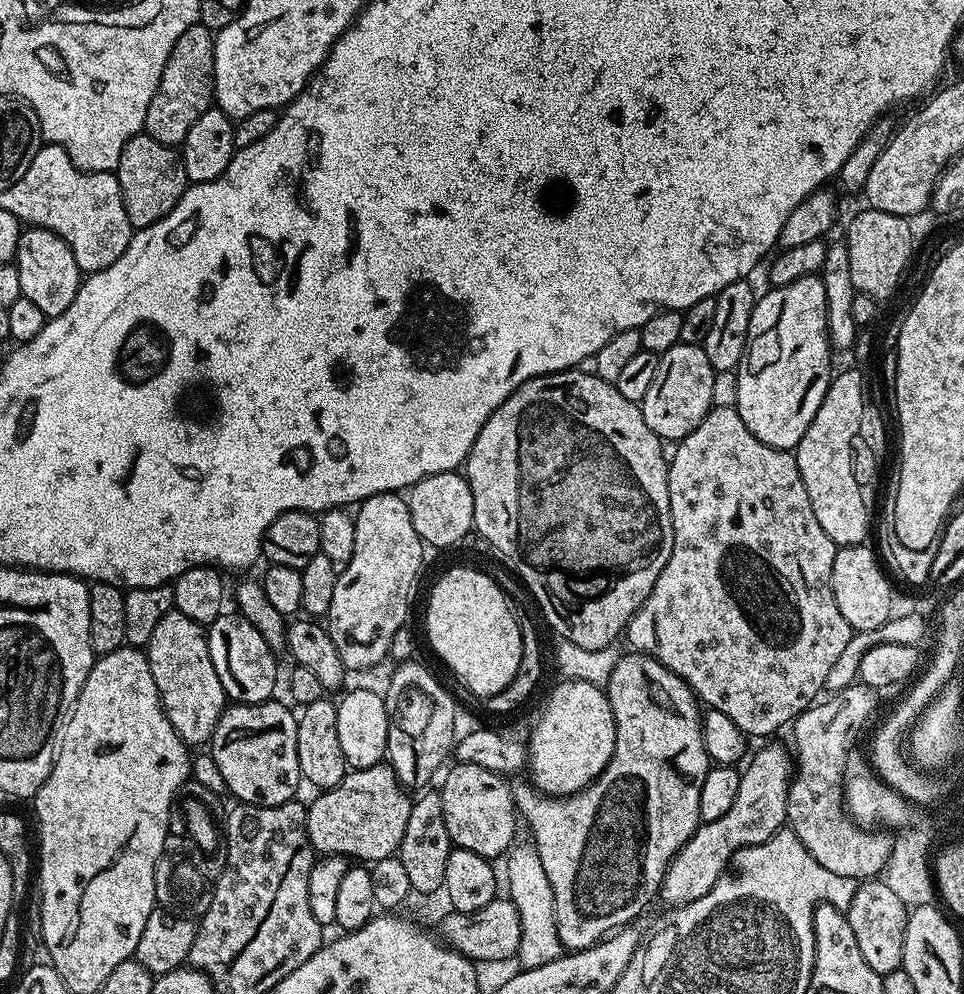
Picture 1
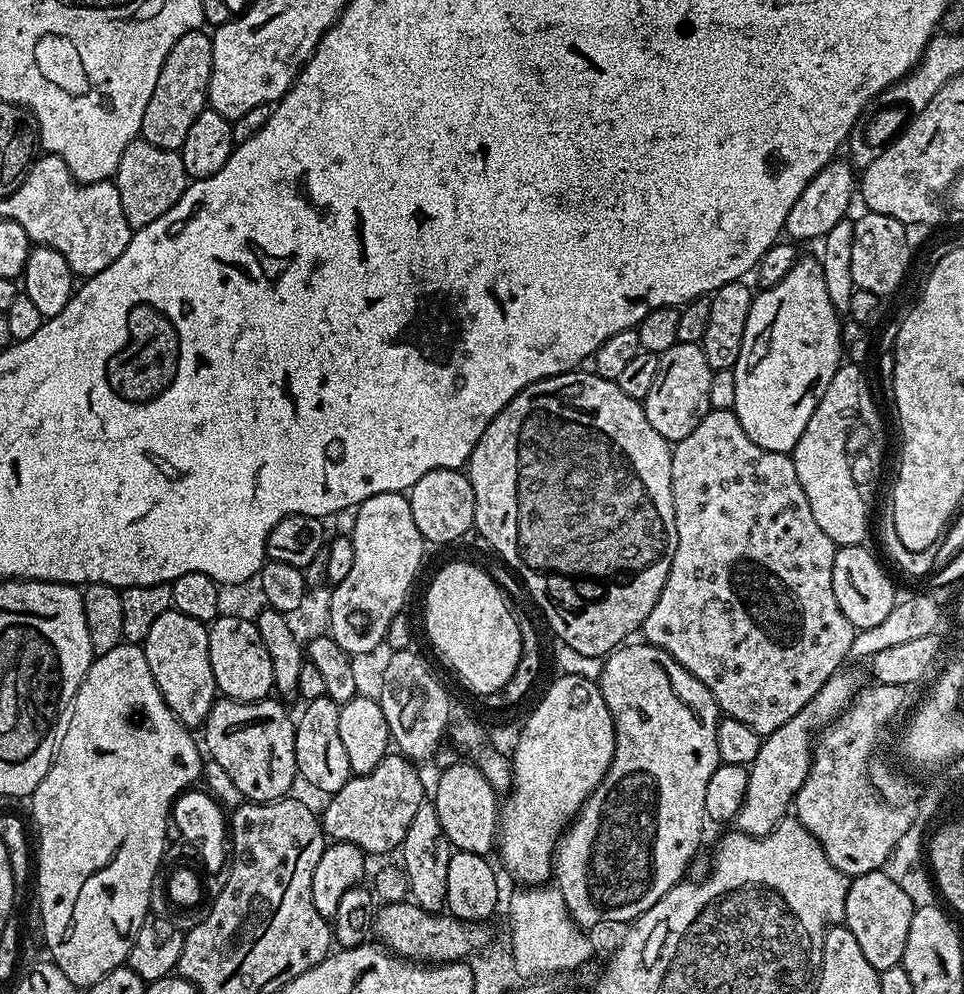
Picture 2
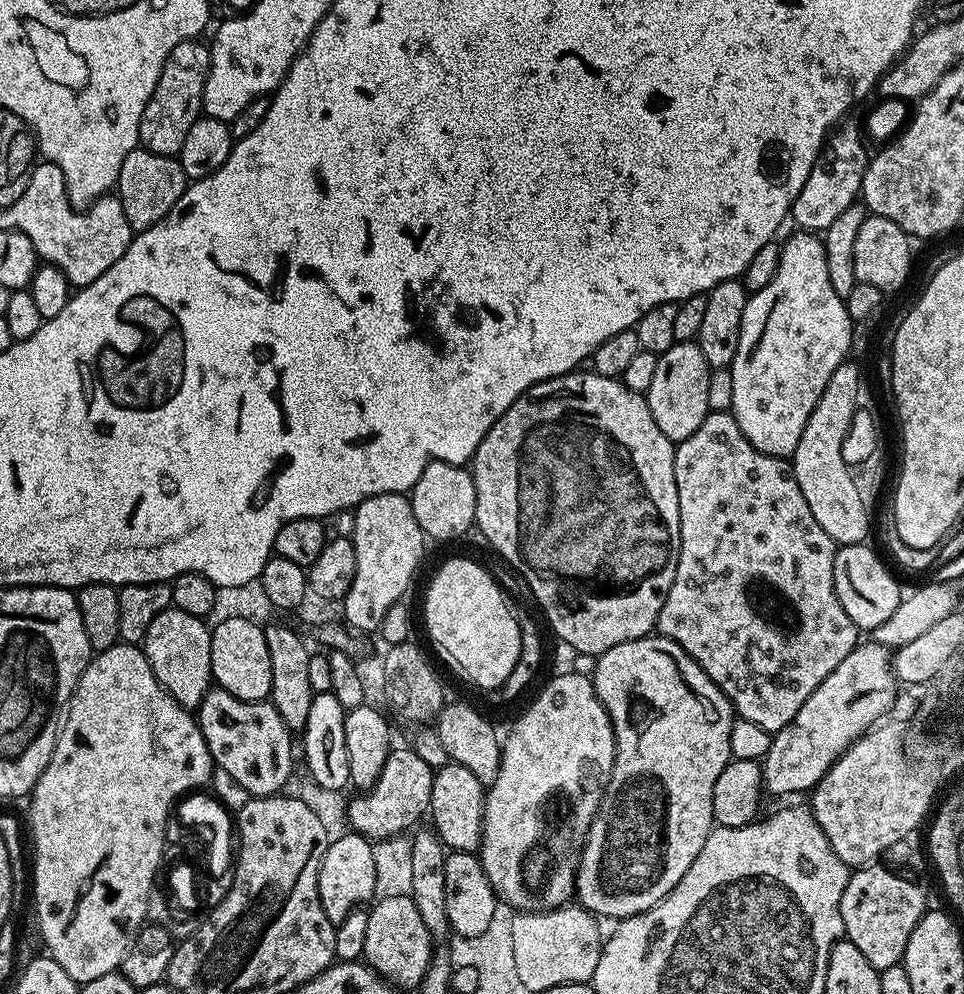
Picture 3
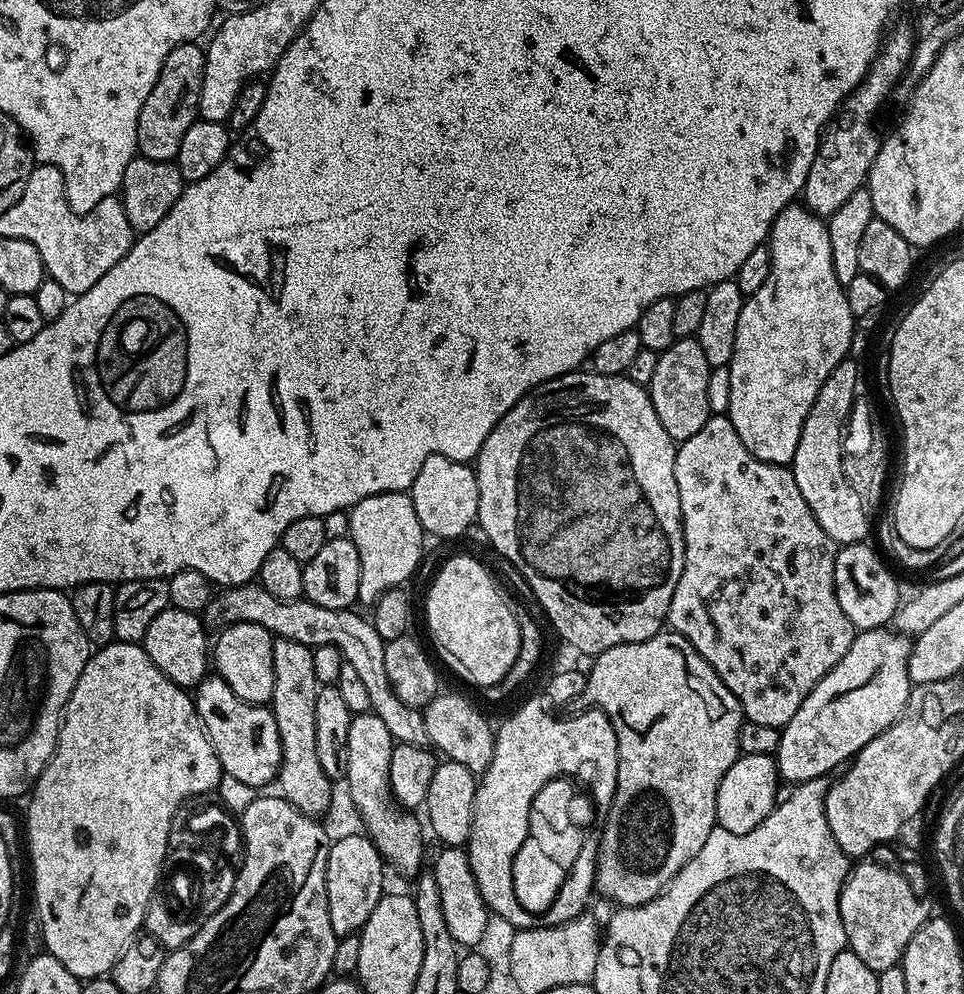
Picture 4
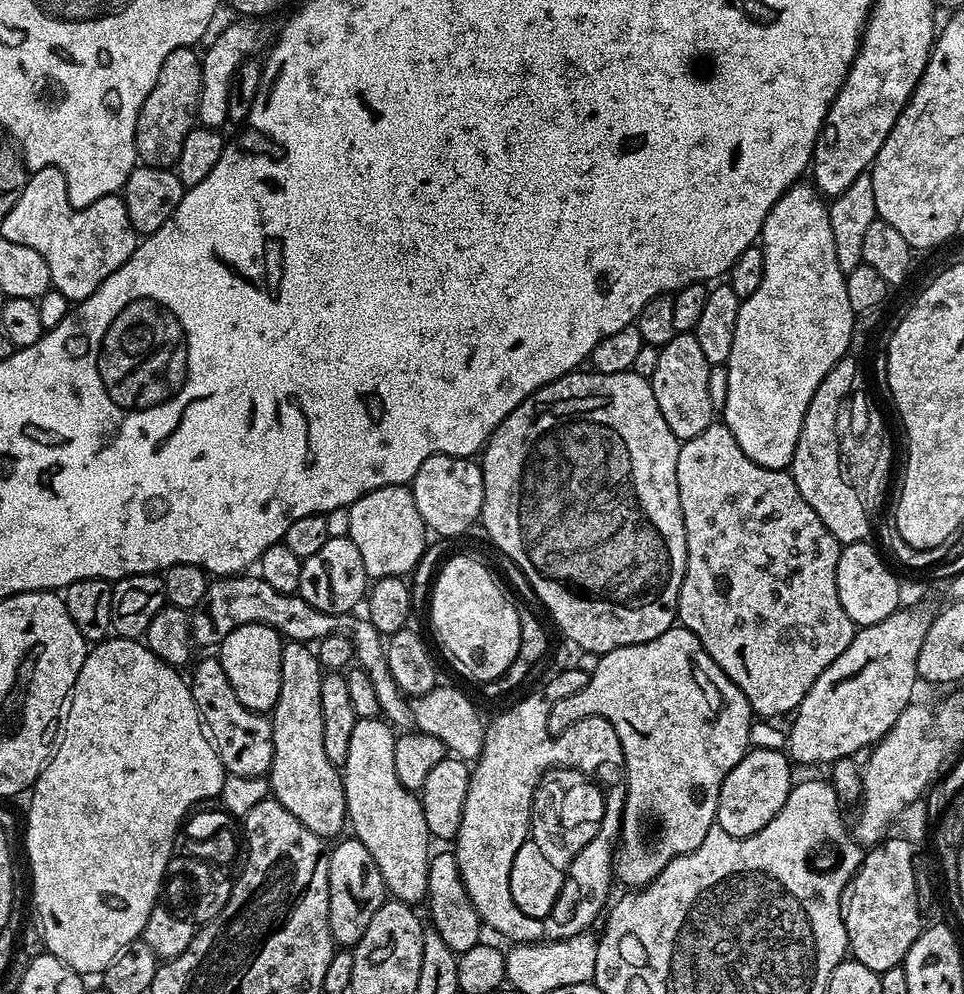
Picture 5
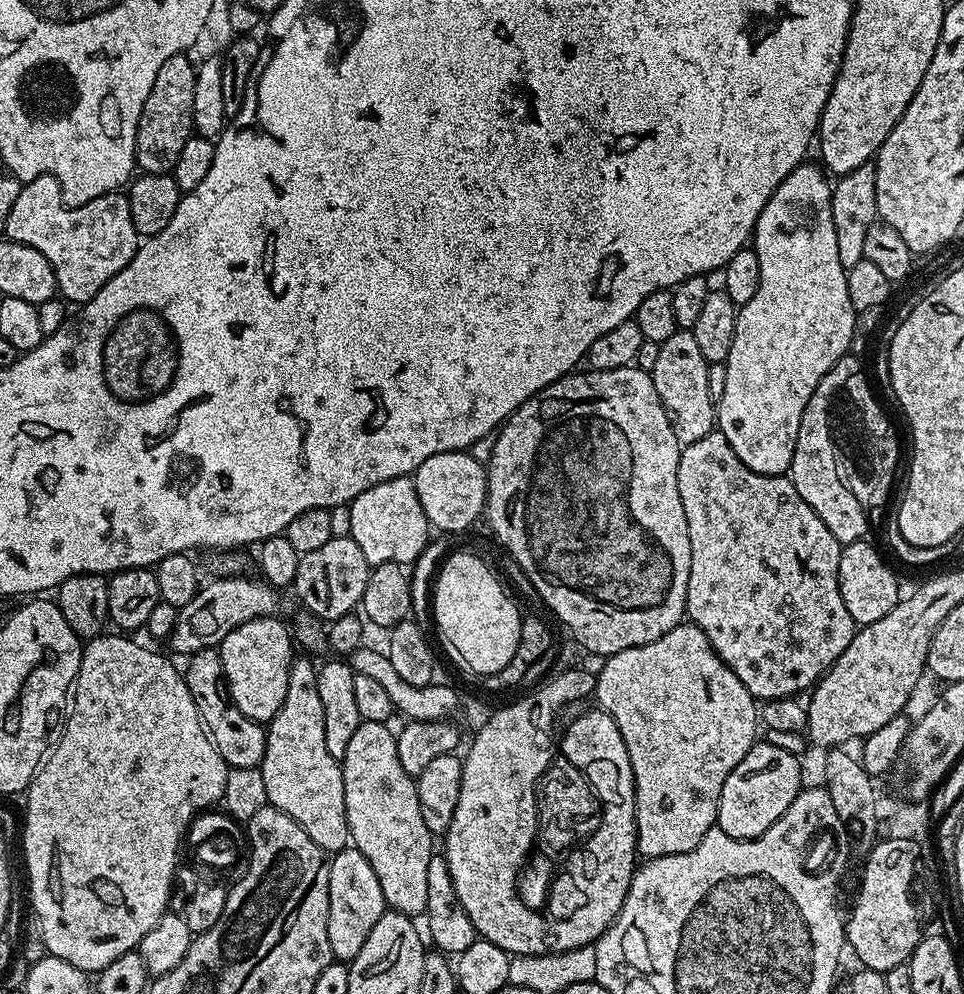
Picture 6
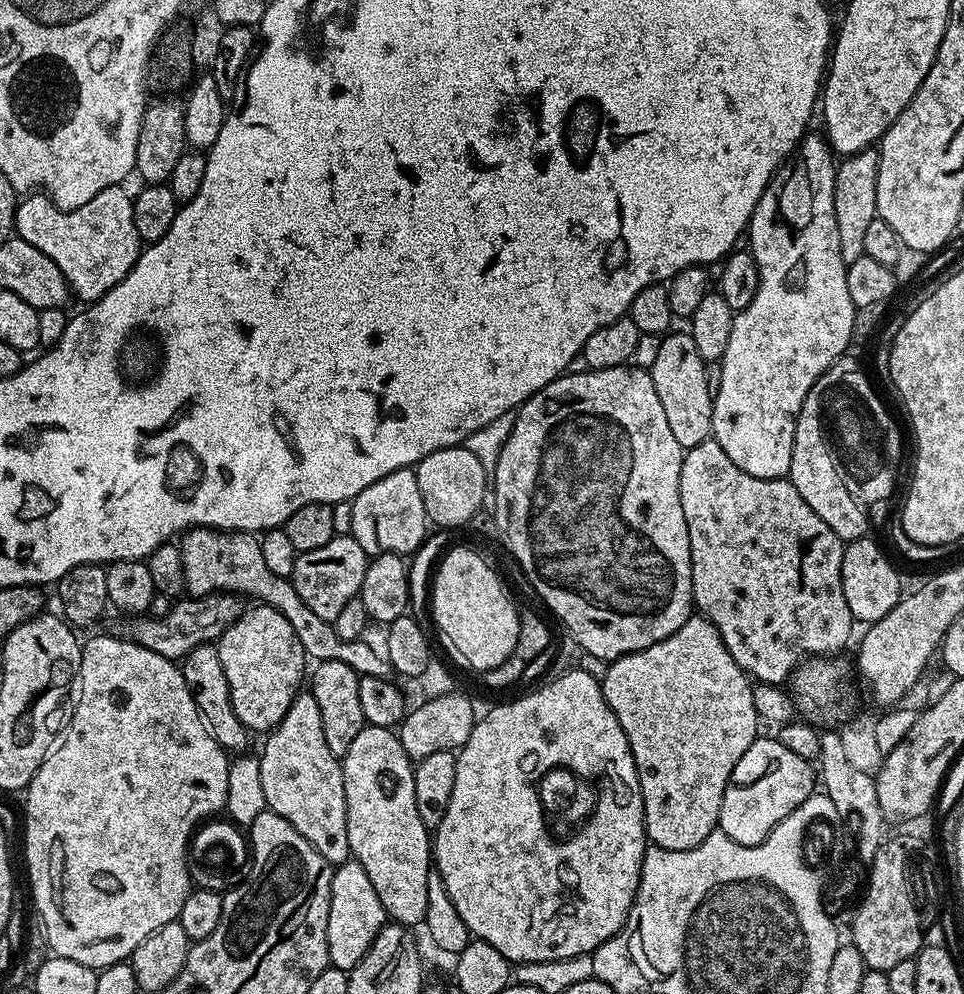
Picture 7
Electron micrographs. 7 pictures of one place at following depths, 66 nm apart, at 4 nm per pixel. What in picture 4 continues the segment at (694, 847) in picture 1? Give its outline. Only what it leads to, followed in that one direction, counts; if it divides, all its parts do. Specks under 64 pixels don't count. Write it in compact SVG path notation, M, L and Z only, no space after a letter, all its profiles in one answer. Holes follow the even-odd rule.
M883 628L857 631L850 650L818 683L798 706L798 714L780 729L780 741L774 753L776 771L781 781L789 780L795 786L807 780L827 777L836 767L847 765L856 753L870 743L880 732L884 732L899 716L903 716L908 696L914 687L908 677L908 659L912 640L901 632Z

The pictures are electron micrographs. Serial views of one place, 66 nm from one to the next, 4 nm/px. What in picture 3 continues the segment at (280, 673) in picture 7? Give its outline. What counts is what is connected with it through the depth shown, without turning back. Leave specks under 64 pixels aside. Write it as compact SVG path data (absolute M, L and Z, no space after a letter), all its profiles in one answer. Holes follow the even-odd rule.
M228 616L220 625L215 625L210 642L210 662L213 681L239 700L267 701L271 697L270 650L259 623L256 625L244 616Z

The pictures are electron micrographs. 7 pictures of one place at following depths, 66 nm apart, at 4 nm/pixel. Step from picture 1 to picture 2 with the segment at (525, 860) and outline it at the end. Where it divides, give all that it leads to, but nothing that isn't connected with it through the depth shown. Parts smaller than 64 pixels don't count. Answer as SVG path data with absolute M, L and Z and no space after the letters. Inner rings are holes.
M524 886L512 896L508 912L512 915L512 944L517 977L548 978L559 972L572 972L592 956L592 940L587 931L572 921L566 902L555 886Z

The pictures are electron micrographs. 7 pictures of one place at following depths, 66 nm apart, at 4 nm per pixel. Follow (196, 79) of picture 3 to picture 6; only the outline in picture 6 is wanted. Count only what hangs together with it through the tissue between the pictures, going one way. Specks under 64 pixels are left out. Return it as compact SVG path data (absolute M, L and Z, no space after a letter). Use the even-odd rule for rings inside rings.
M186 55L171 56L162 62L162 70L158 70L158 78L154 78L154 86L150 86L150 94L146 94L146 102L142 106L142 114L138 118L136 131L136 168L144 174L171 173L178 162L178 154L182 154L182 146L194 134L192 114L194 112L194 86L196 85L197 65L191 63Z

